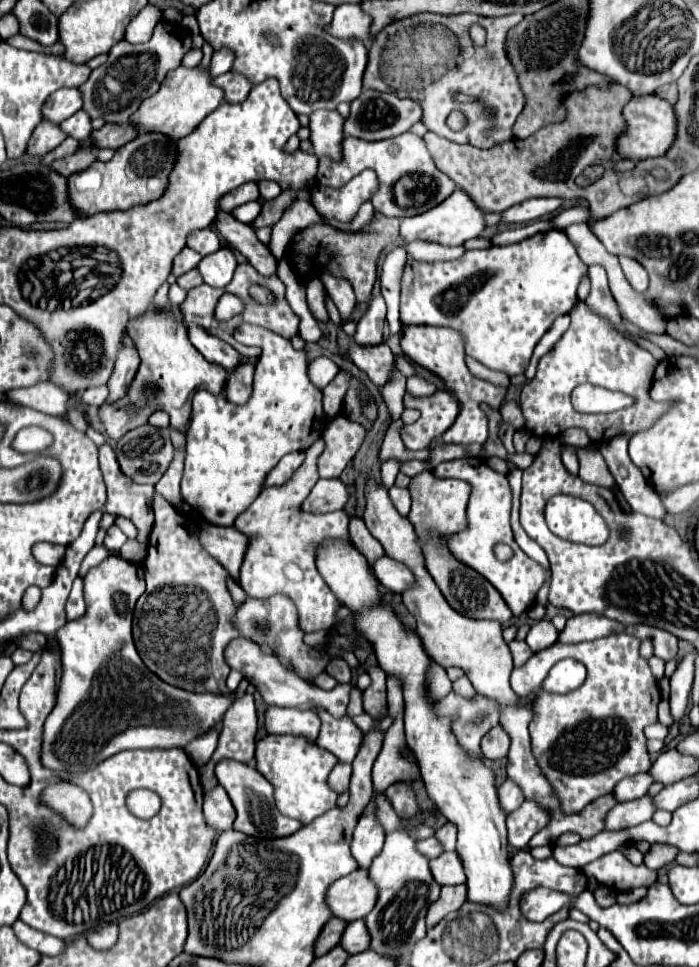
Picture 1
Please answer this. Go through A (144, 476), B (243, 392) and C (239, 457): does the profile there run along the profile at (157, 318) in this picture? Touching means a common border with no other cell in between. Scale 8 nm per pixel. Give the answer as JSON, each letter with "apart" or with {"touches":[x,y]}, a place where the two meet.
{"A":{"touches":[131,430]},"B":{"touches":[224,383]},"C":{"touches":[192,404]}}

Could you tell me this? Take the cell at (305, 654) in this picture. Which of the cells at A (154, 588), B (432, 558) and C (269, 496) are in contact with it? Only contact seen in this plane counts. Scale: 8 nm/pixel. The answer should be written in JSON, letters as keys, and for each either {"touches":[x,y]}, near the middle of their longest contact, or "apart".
{"A":{"touches":[232,623]},"B":"apart","C":{"touches":[288,598]}}

